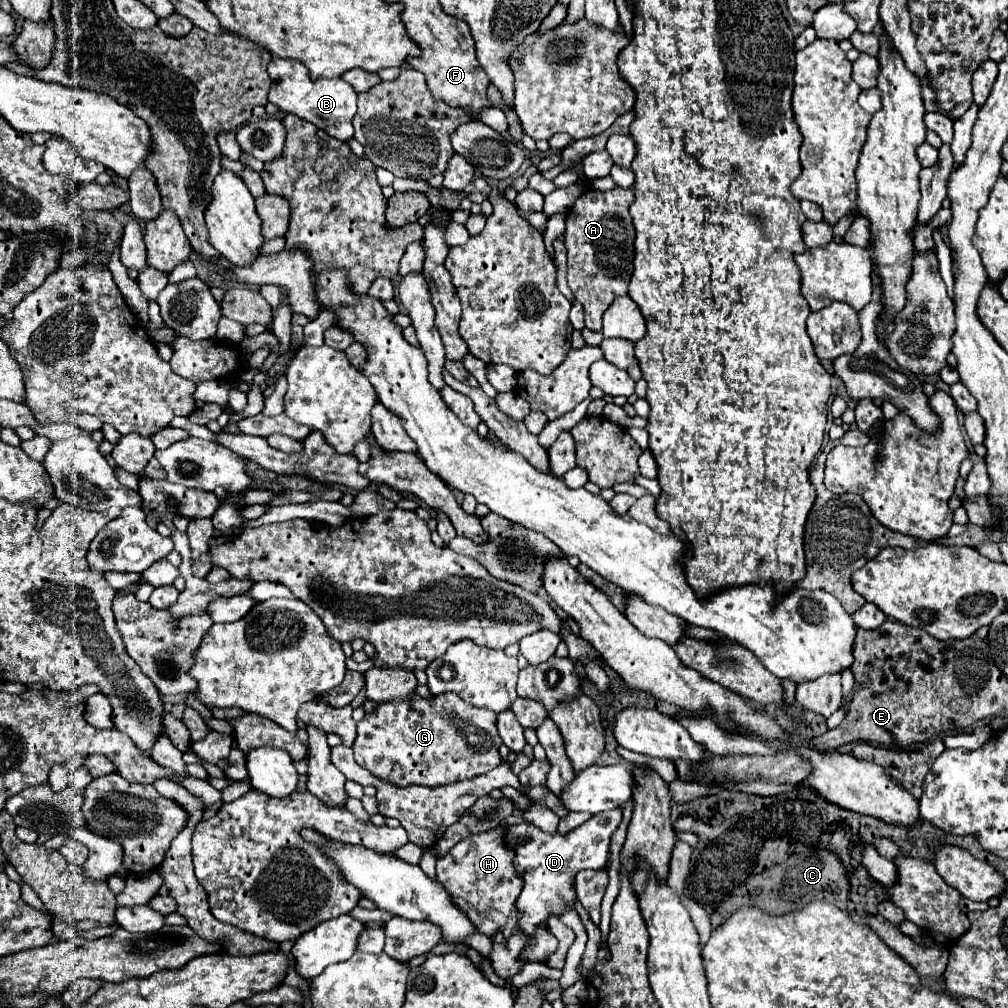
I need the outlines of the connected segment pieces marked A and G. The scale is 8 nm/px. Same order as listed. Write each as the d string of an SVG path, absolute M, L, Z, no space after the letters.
M613 188L609 192L585 190L565 220L567 282L577 302L585 310L585 326L601 332L601 316L617 296L627 296L633 274L635 228L629 216L629 204L635 194L631 188Z
M443 692L433 698L413 700L413 704L405 704L405 700L389 700L389 704L377 704L371 714L365 714L361 722L357 722L357 738L353 744L353 754L359 766L367 768L373 776L387 780L395 786L443 786L461 782L465 778L481 776L493 770L499 762L499 746L501 738L497 734L497 714L465 704L455 692Z

